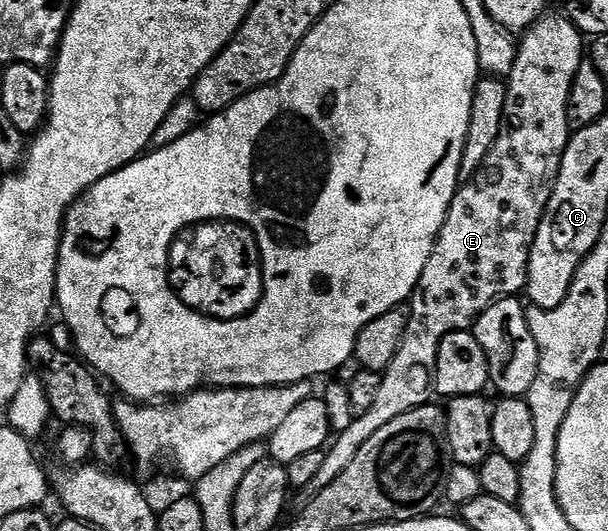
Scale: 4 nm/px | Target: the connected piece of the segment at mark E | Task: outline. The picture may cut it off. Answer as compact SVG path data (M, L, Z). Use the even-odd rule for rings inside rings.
M551 16L540 17L522 34L518 42L519 50L513 63L513 71L505 78L507 98L497 143L487 152L483 166L472 177L466 178L455 192L437 243L433 247L433 255L429 255L429 263L425 263L425 271L421 271L421 279L409 298L411 318L401 347L397 355L393 355L393 363L389 363L387 372L383 374L381 391L373 407L358 414L355 421L349 423L349 427L345 427L345 431L338 433L330 442L317 475L313 475L313 483L309 483L301 491L304 498L316 497L322 489L329 487L329 483L333 483L333 479L337 479L337 475L341 475L341 471L345 471L345 467L353 463L353 455L357 455L357 451L361 451L361 447L365 447L365 443L369 443L369 439L373 439L373 435L377 435L381 427L393 423L393 419L397 419L397 415L405 415L405 411L413 411L418 405L428 404L427 392L430 394L433 389L437 351L445 335L470 330L475 320L495 301L515 297L526 290L531 248L555 190L563 152L567 149L569 140L567 104L573 75L577 75L577 67L581 67L585 59L584 34L579 32L570 17Z

